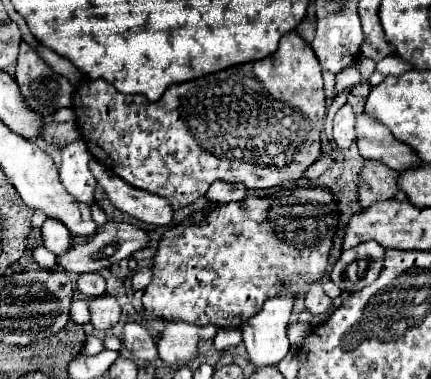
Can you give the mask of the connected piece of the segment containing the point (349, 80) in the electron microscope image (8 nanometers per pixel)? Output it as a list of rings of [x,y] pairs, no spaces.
[[[356,65],[350,66],[336,74],[336,85],[339,85],[342,89],[346,89],[352,85],[360,83],[361,76]]]

